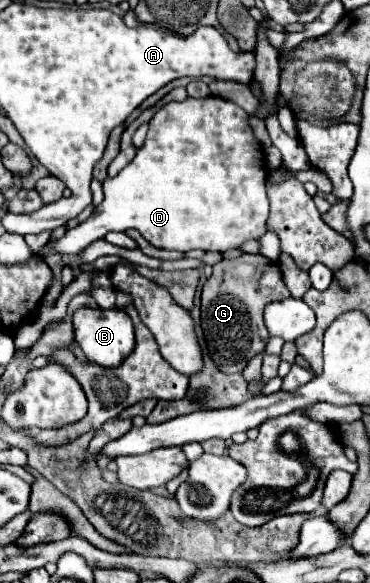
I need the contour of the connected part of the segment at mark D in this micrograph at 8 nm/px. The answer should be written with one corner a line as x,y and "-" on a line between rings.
222,97
194,99
166,103
150,121
150,129
144,145
136,151
136,157
116,177
106,179
104,201
94,207
90,219
80,223
76,229
66,231
62,239
50,243
48,249
62,253
80,253
96,239
102,239
108,231
138,229
140,235
160,249
174,251
230,251
250,239
258,239
266,233
268,219
268,197
266,197
266,167
264,151
252,133
248,113
234,101

